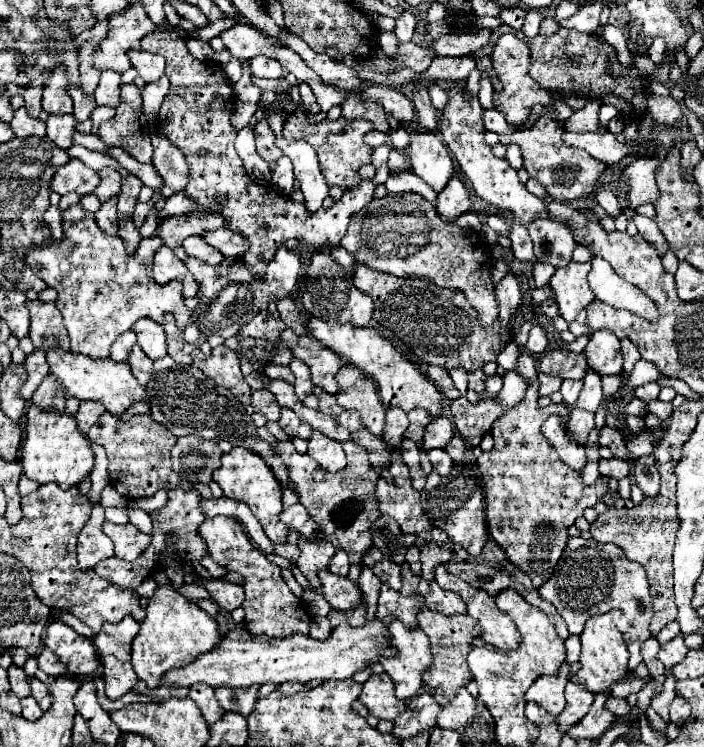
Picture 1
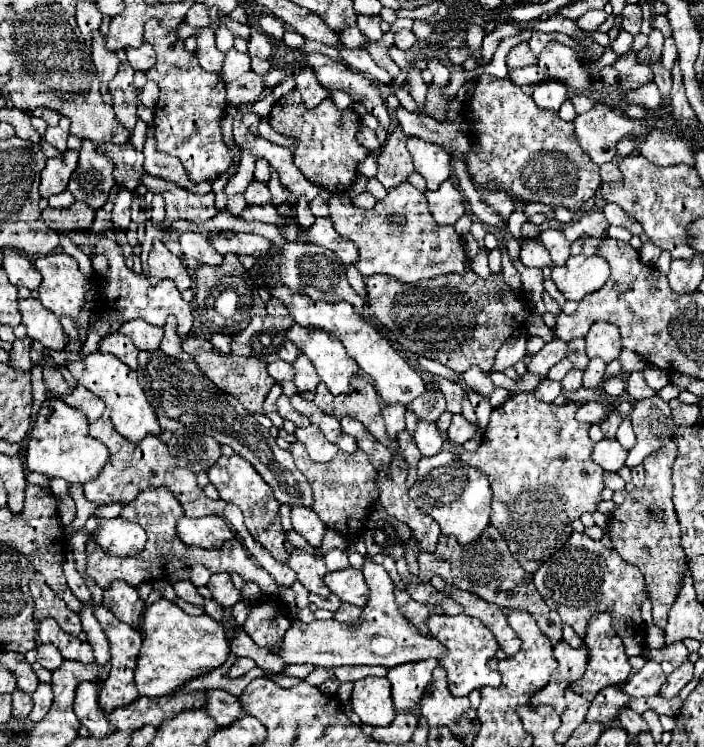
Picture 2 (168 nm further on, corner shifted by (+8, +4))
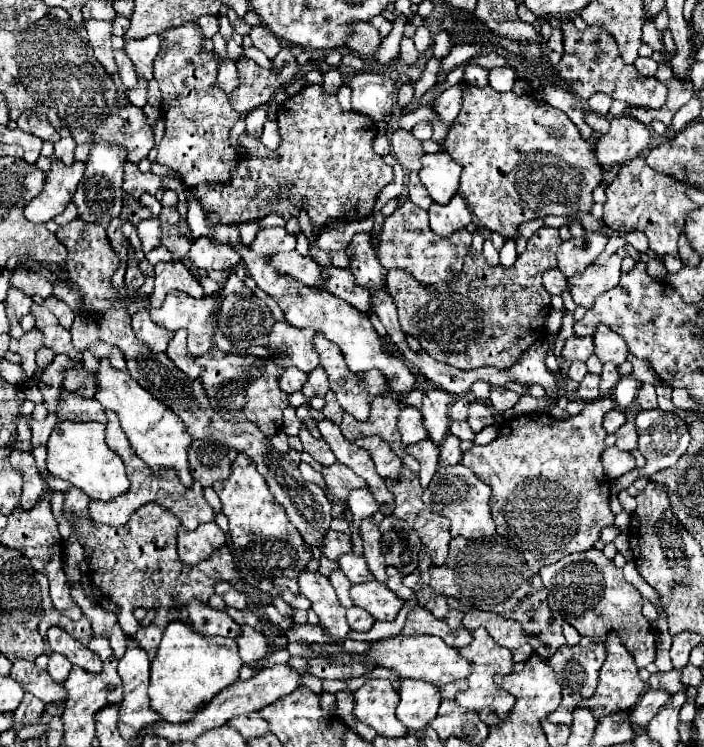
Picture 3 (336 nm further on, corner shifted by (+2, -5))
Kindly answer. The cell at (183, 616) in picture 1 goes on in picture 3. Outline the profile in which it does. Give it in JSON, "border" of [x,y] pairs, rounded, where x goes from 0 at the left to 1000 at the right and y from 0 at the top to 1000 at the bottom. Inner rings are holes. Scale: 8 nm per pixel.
{"border":[[[243,831],[234,839],[223,880],[214,888],[212,936],[214,946],[237,965],[268,965],[277,946],[294,941],[314,922],[339,909],[339,871],[328,853],[294,853],[277,847],[268,834]]]}

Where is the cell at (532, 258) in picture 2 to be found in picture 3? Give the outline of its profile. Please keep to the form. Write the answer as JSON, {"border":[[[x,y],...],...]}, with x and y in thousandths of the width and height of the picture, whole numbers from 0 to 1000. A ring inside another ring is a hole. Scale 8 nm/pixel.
{"border":[[[777,360],[768,365],[771,371],[771,382],[783,395],[797,395],[805,387],[805,373],[800,371],[800,365],[794,365],[794,360]]]}

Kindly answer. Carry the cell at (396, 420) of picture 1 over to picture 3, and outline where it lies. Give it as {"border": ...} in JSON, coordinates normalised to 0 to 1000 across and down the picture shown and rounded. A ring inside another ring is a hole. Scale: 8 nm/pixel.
{"border":[[[572,545],[570,548],[564,572],[567,572],[567,580],[570,580],[570,596],[572,598],[578,598],[584,593],[592,593],[592,590],[598,590],[598,588],[607,585],[598,561],[601,558],[595,558],[592,548],[587,548],[587,545]]]}

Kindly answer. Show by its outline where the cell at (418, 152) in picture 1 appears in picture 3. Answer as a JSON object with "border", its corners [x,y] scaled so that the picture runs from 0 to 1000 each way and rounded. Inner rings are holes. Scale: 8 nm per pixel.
{"border":[[[635,202],[604,205],[598,210],[598,221],[598,245],[607,250],[618,272],[632,274],[632,269],[638,269],[652,253],[652,234],[658,224],[649,216],[643,216]]]}

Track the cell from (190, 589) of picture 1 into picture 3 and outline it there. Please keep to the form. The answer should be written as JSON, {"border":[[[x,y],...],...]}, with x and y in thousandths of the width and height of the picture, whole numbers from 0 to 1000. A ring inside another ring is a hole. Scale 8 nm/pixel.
{"border":[[[342,837],[342,847],[334,853],[334,858],[339,866],[339,877],[351,890],[362,890],[382,874],[382,858],[376,855],[376,850],[357,842],[354,837]]]}

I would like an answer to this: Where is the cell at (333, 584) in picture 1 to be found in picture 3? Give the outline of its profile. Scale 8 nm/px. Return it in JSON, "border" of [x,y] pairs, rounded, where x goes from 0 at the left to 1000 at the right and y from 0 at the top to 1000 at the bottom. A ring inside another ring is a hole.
{"border":[[[536,778],[501,783],[496,797],[504,813],[524,818],[536,831],[558,831],[575,807],[550,783],[538,783]]]}

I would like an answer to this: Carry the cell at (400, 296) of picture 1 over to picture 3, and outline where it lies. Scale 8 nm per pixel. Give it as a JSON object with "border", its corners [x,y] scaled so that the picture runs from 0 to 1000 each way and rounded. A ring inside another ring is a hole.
{"border":[[[768,304],[749,323],[749,333],[734,344],[732,355],[692,355],[683,336],[669,336],[661,344],[658,365],[646,376],[632,376],[624,382],[595,382],[581,365],[553,363],[550,365],[550,387],[564,408],[567,432],[575,448],[589,451],[598,459],[598,467],[621,483],[629,483],[649,494],[678,494],[678,491],[706,491],[720,494],[732,489],[743,470],[749,470],[766,451],[774,448],[774,424],[783,414],[783,395],[768,379],[771,360],[788,357],[788,336],[797,325],[794,307]]]}

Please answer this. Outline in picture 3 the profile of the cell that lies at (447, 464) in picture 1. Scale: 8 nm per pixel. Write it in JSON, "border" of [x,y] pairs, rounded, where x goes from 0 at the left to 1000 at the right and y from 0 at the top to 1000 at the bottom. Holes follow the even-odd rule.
{"border":[[[615,521],[615,523],[607,523],[604,526],[604,534],[601,534],[601,545],[598,545],[598,553],[601,553],[601,569],[607,574],[607,588],[615,590],[621,598],[632,590],[635,585],[635,574],[638,574],[638,542],[641,542],[643,531],[635,526],[635,523],[626,523],[626,521]]]}

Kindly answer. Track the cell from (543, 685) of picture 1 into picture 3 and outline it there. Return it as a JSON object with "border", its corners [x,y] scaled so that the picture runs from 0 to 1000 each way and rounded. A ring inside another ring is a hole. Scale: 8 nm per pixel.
{"border":[[[825,855],[817,866],[800,863],[800,869],[791,869],[791,874],[780,882],[780,888],[788,896],[788,901],[794,904],[794,914],[800,920],[800,936],[797,936],[797,944],[780,957],[780,965],[783,968],[811,971],[811,965],[814,965],[811,954],[820,946],[820,941],[825,936],[831,936],[834,930],[842,930],[845,928],[848,906],[851,906],[851,896],[857,890],[857,885],[859,885],[859,863],[854,858]]]}

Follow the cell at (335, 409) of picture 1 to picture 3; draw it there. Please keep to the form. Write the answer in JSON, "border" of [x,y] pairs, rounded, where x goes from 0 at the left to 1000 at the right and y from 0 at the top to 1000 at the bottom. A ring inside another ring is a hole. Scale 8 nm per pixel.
{"border":[[[470,523],[462,529],[462,545],[459,545],[459,556],[462,556],[467,564],[473,564],[476,569],[482,569],[482,566],[484,566],[487,548],[482,545],[482,539],[476,537],[476,531],[473,531],[473,526],[470,526]]]}

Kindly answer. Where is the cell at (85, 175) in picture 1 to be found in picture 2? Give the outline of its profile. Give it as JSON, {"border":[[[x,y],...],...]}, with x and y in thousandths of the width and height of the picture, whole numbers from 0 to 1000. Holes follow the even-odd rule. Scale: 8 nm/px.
{"border":[[[92,203],[87,212],[70,212],[67,222],[58,230],[58,246],[55,246],[55,260],[58,265],[70,265],[75,260],[84,260],[95,252],[95,244],[109,222],[109,206],[104,203],[101,214],[98,206]]]}

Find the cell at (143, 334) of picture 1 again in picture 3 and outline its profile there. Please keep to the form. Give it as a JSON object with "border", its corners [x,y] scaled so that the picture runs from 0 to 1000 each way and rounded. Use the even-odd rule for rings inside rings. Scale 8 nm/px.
{"border":[[[209,414],[192,419],[189,430],[186,430],[186,438],[195,448],[195,454],[209,462],[217,473],[232,473],[243,456],[243,446],[237,446],[237,440],[220,435],[209,419]]]}

